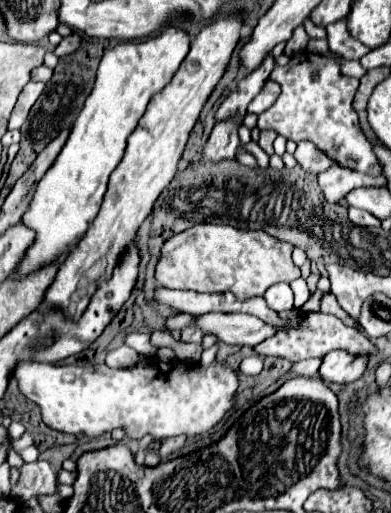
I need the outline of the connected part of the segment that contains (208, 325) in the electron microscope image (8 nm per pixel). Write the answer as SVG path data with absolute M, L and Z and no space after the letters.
M203 314L197 318L197 326L205 334L215 334L225 344L235 346L255 346L275 332L283 330L279 326L265 324L263 320L249 314Z

